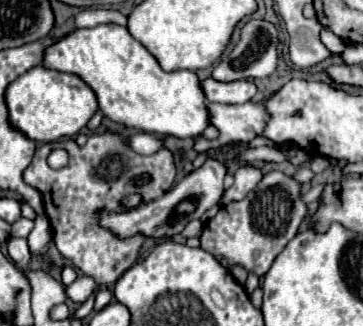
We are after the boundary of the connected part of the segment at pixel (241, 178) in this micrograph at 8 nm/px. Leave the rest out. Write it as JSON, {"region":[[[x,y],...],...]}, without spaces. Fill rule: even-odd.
{"region":[[[242,164],[238,166],[238,170],[234,172],[234,186],[228,188],[224,192],[224,198],[222,198],[222,206],[226,202],[232,202],[232,200],[242,200],[262,178],[262,170],[256,168],[256,166],[250,166],[250,164]]]}

